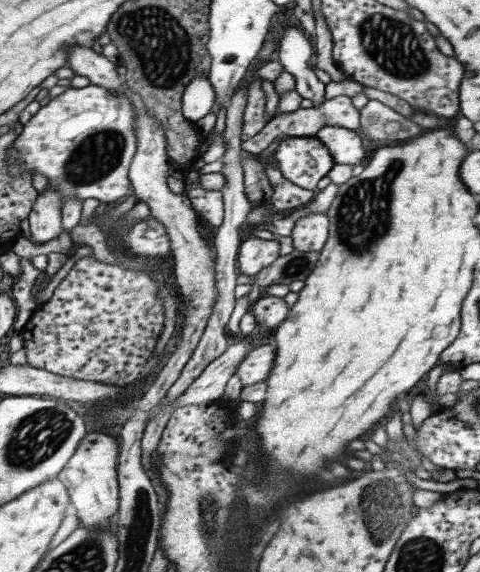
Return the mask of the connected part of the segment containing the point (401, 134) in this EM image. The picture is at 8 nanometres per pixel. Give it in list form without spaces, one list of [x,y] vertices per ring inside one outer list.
[[[373,99],[359,110],[358,124],[358,128],[371,140],[393,141],[424,133],[420,125]]]

